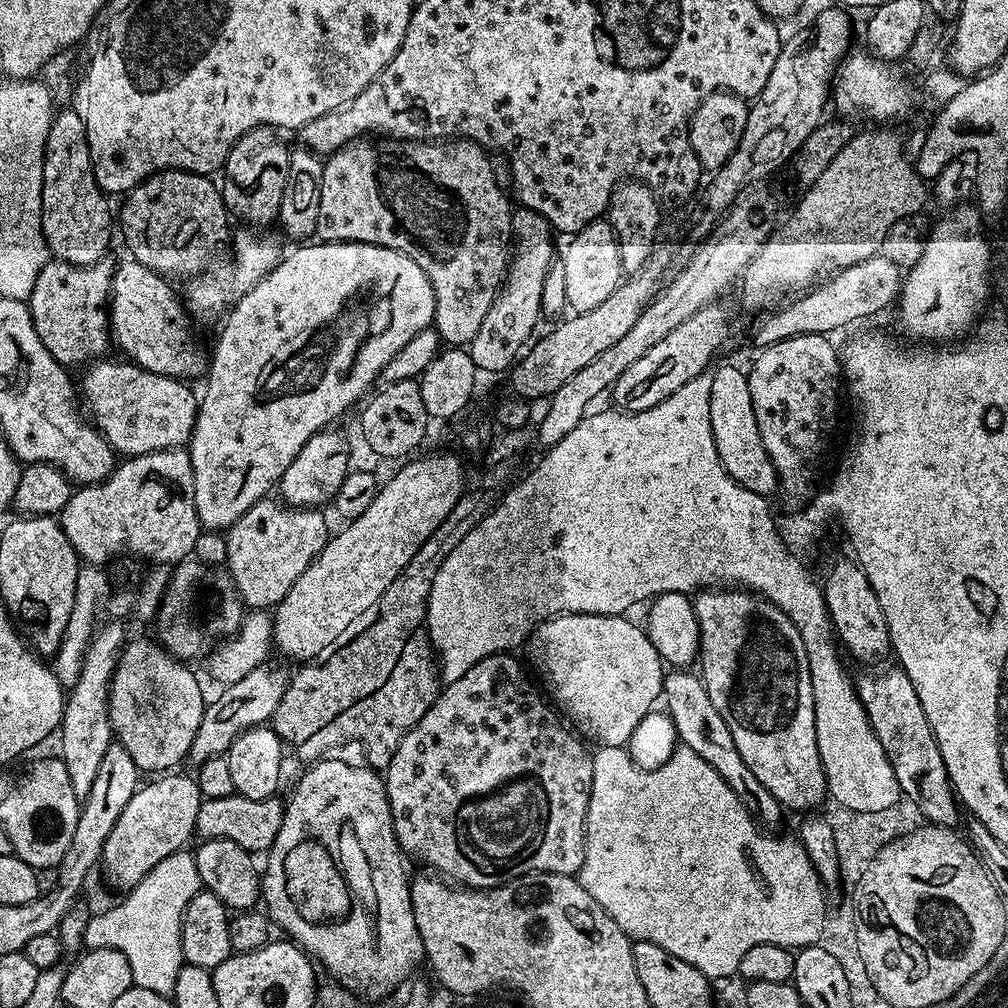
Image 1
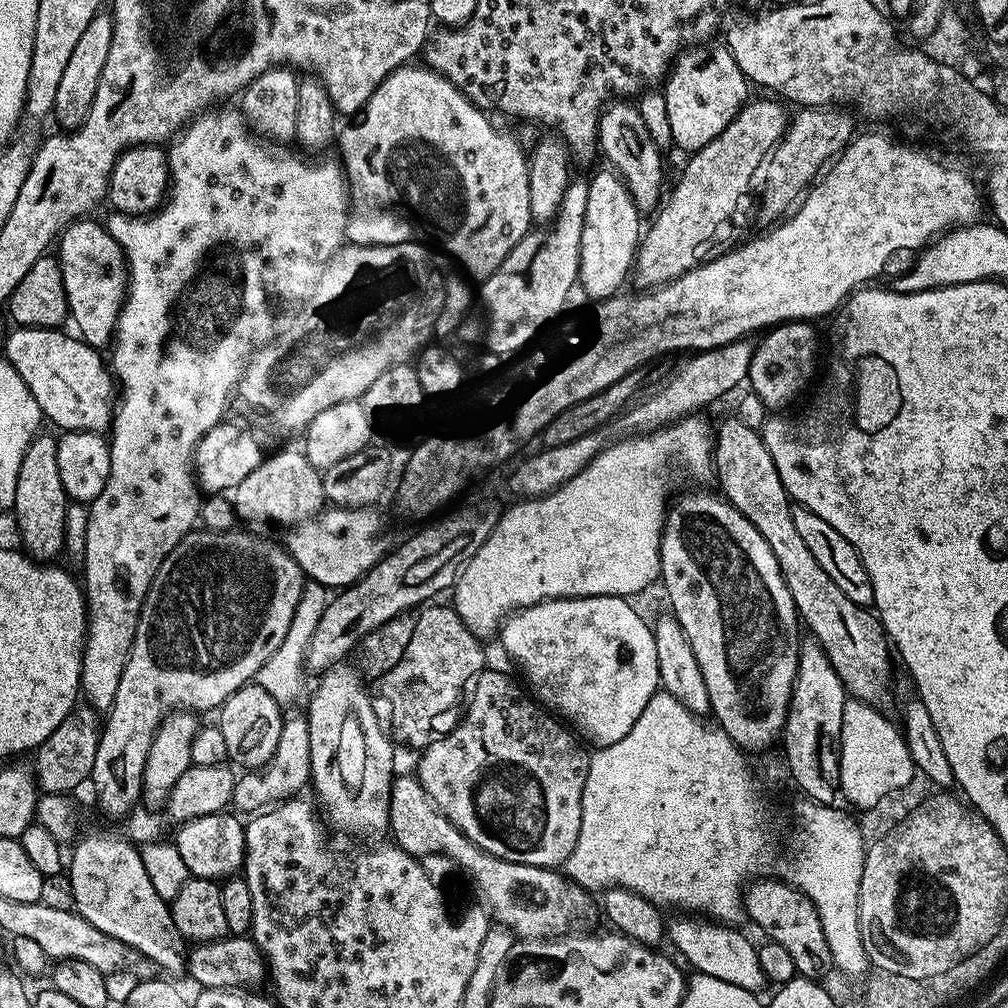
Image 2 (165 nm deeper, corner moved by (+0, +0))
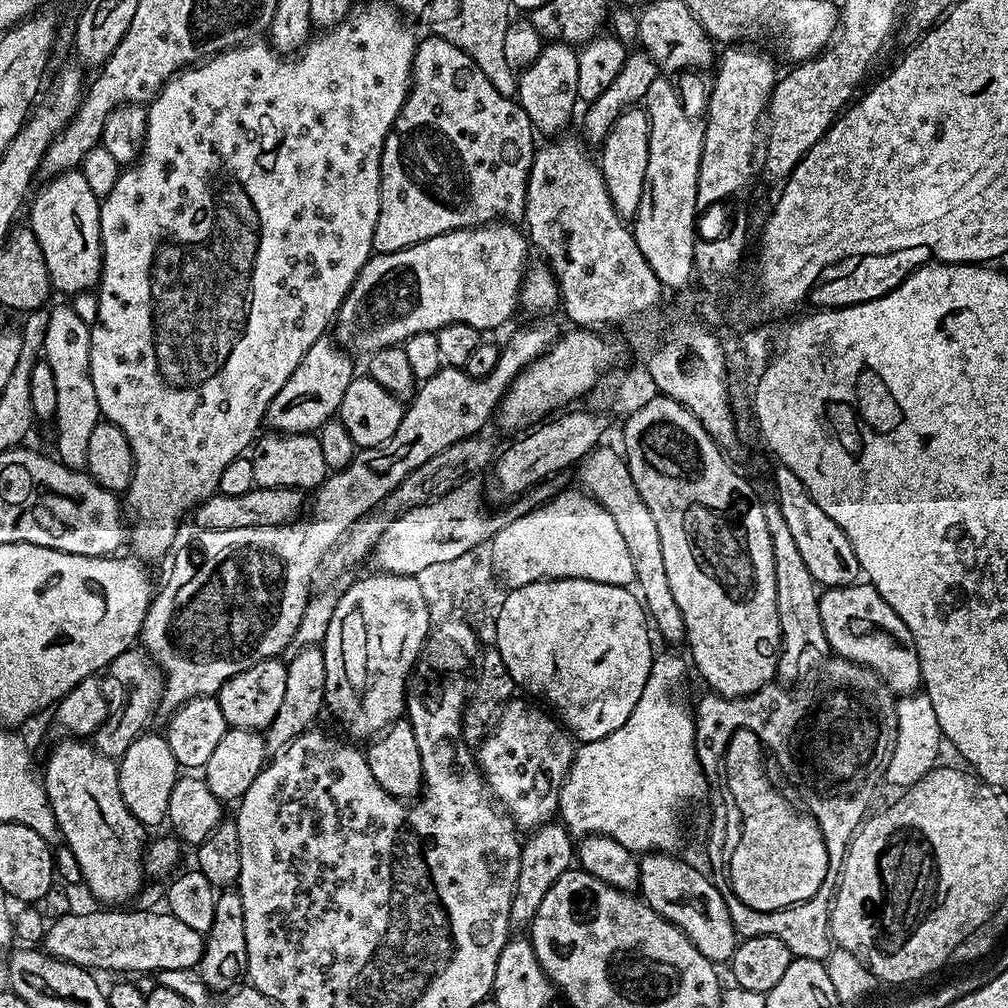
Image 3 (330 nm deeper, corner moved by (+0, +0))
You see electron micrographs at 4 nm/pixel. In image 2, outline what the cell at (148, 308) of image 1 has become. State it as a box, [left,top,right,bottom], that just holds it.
[58,218,128,350]

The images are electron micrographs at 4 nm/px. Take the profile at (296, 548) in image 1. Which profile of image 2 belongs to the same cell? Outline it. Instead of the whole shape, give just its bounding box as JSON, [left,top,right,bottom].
[231,451,325,526]

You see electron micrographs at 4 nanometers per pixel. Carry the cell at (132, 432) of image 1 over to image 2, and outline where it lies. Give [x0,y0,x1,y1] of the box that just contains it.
[3,327,118,433]

